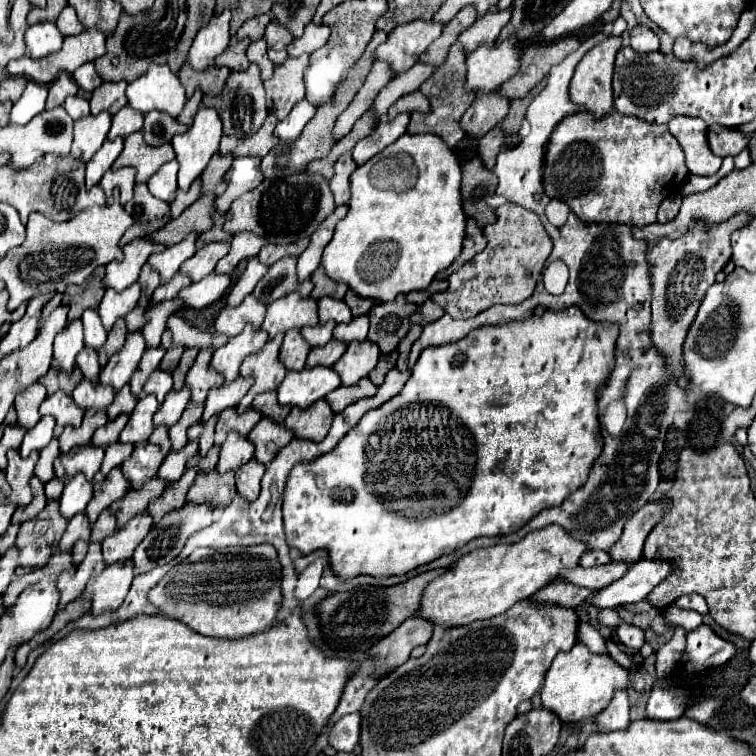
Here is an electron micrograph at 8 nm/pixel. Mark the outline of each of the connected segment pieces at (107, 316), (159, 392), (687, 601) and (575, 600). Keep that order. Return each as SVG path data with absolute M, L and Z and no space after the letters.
M137 282L129 288L125 288L123 292L115 292L115 290L109 290L109 288L105 290L105 296L103 296L97 312L99 312L99 318L101 318L107 332L111 330L111 326L119 318L125 318L125 314L129 310L133 310L133 306L137 304L139 292L141 292L141 286L137 286Z
M155 370L155 374L149 376L147 384L145 384L145 394L155 394L159 402L165 400L165 396L171 392L171 386L173 386L173 380L171 380L171 374L169 372L163 372L163 370Z
M699 594L681 596L681 598L677 598L675 606L683 608L683 610L695 610L695 612L699 612L699 614L707 614L707 602L705 602Z
M557 580L557 582L551 582L549 586L545 586L545 590L539 590L531 598L537 598L537 602L561 602L563 606L573 606L575 608L585 598L589 598L589 594L593 594L593 590L571 584L571 582Z

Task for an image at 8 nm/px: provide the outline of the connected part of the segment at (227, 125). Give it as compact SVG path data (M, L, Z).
M251 64L245 72L233 72L229 76L225 92L221 92L219 96L205 96L203 104L211 106L219 112L219 118L223 122L223 134L237 136L237 138L245 138L247 134L255 134L263 126L263 122L269 114L263 82L259 78L259 66Z

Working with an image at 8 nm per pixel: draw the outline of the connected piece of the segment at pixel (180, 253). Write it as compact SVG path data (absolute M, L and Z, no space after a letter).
M189 234L185 236L181 242L165 248L163 252L157 252L153 256L149 256L147 264L161 276L161 284L167 284L179 270L179 266L191 258L191 254L195 254L195 240L197 234Z

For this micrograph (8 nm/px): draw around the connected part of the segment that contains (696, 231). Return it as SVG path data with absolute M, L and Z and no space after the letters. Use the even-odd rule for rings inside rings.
M737 214L727 222L711 226L709 230L705 230L703 224L697 224L697 226L691 226L689 232L677 240L663 238L649 246L647 258L651 264L651 280L653 280L651 338L653 338L653 344L659 346L659 350L667 356L667 362L673 366L675 376L679 374L677 368L681 362L681 358L679 358L681 346L683 346L685 334L699 310L701 298L705 296L705 290L715 282L715 274L731 258L729 238L731 238L733 230L741 228L749 220L751 220L749 214Z

